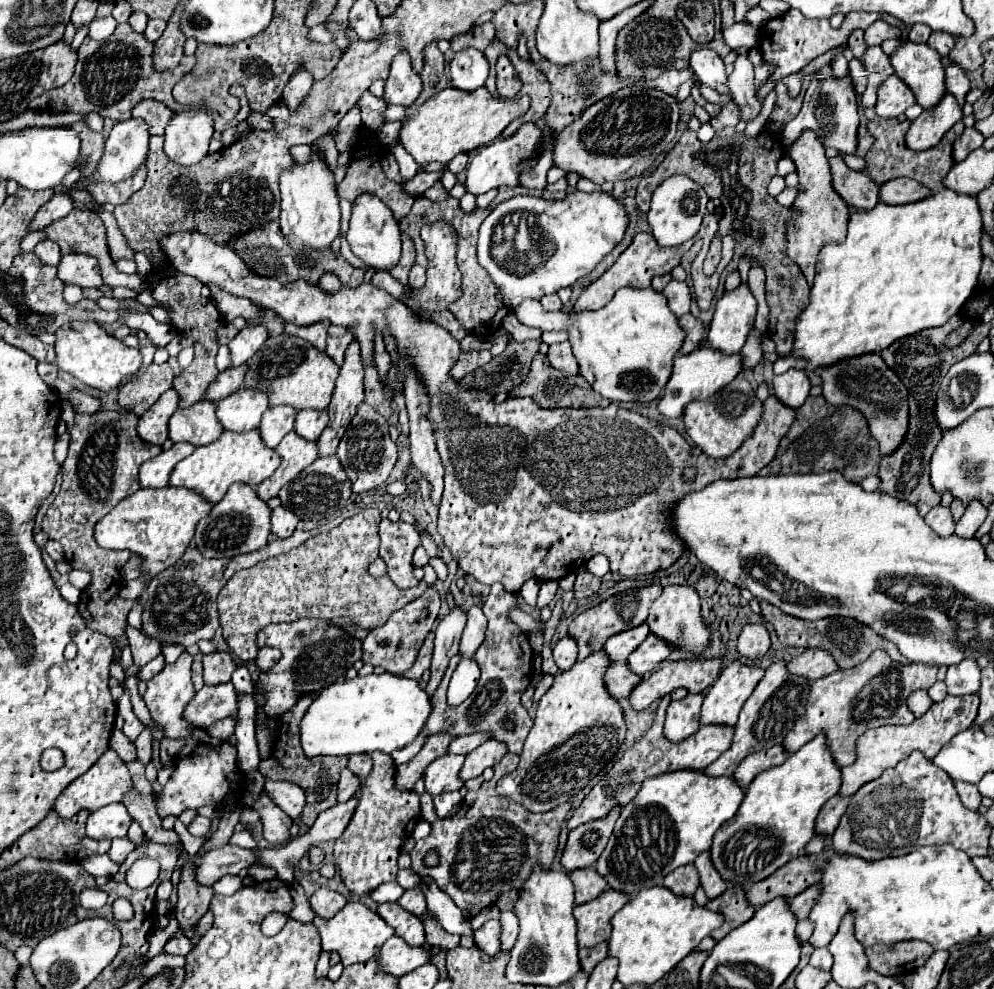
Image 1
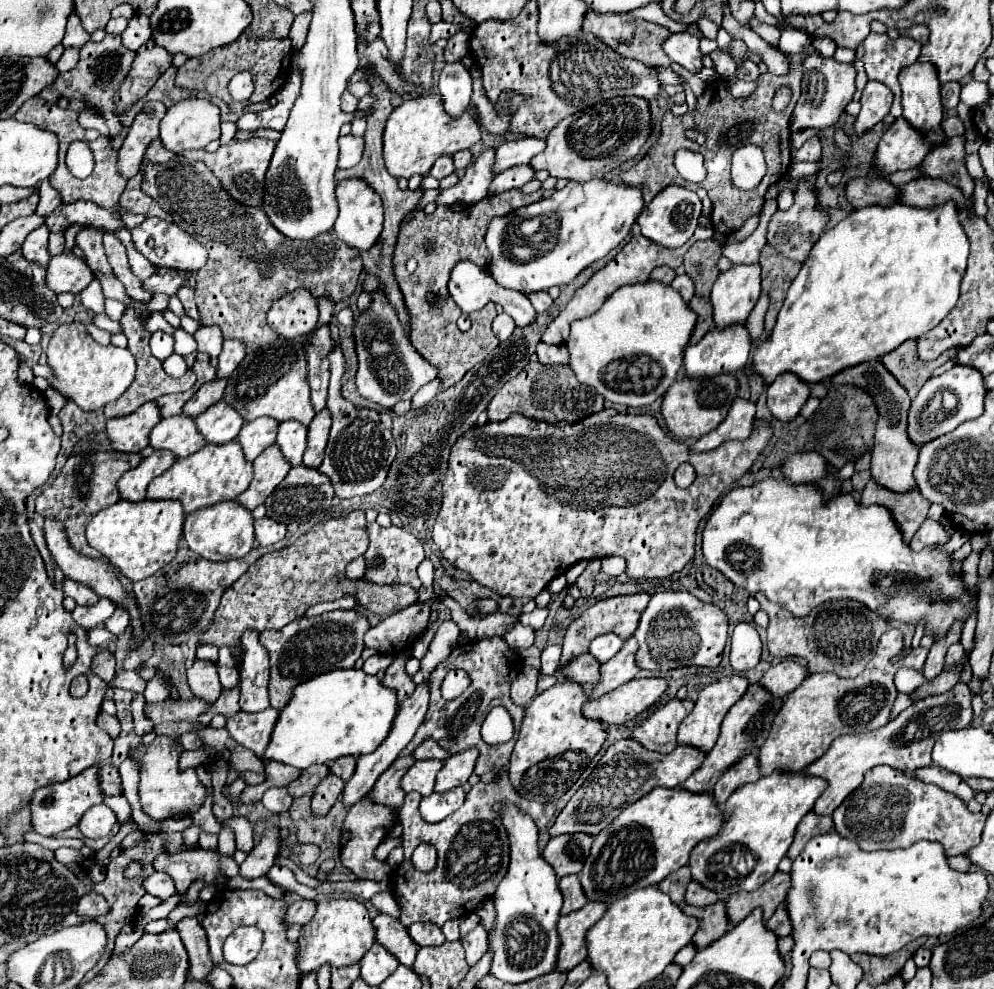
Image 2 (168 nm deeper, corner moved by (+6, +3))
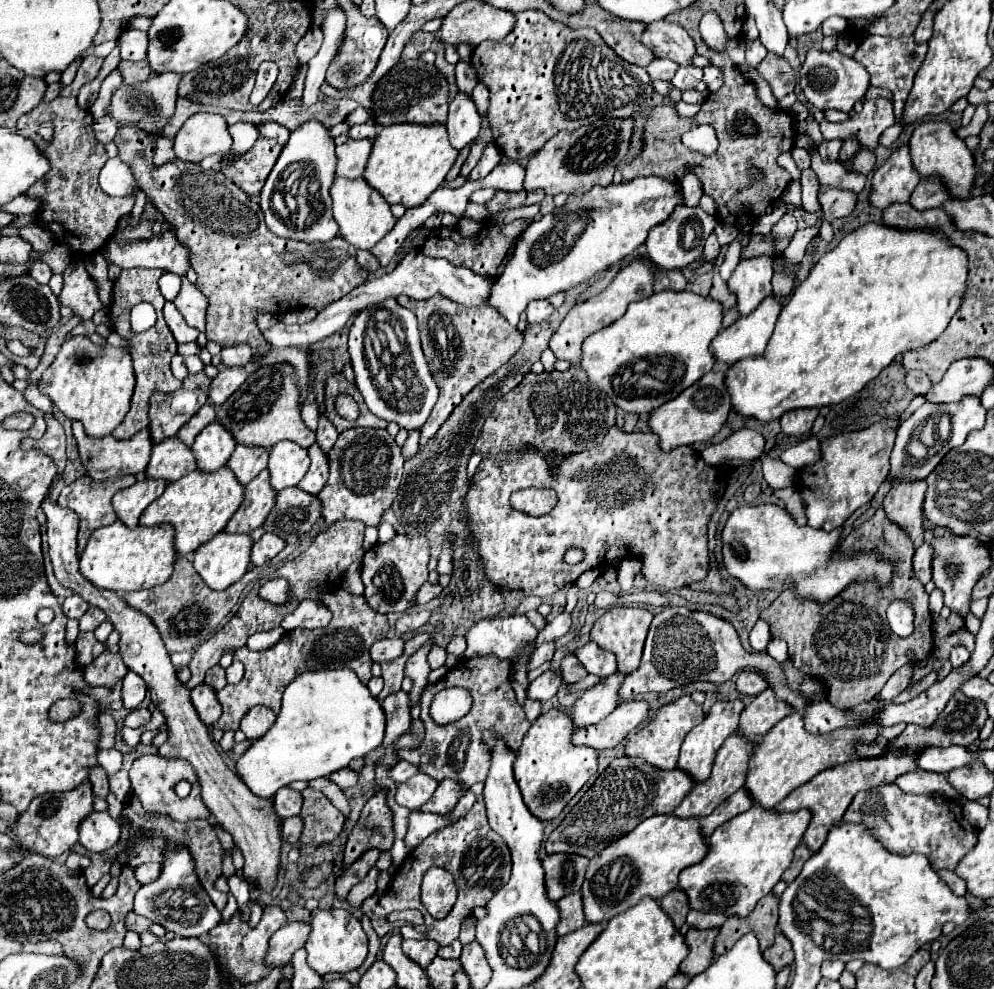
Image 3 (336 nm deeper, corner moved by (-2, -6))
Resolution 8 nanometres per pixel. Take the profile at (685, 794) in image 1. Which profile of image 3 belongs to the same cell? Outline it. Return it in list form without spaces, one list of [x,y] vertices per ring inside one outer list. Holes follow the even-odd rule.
[[[652,816],[644,820],[630,834],[612,842],[588,862],[580,890],[586,920],[590,924],[606,924],[612,916],[636,906],[644,896],[654,900],[664,898],[678,886],[678,874],[684,868],[702,862],[706,852],[708,844],[700,836],[696,818],[682,820],[676,816]]]

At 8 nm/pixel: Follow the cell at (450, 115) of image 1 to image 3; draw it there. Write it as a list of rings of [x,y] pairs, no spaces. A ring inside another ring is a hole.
[[[394,124],[378,130],[374,138],[374,146],[368,158],[368,166],[364,168],[364,180],[378,190],[388,204],[400,204],[404,208],[420,206],[446,178],[452,168],[458,150],[454,150],[448,142],[448,134],[444,126],[420,126],[420,124]]]

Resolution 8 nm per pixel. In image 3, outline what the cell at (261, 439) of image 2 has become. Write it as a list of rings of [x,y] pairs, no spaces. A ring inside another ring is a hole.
[[[236,446],[232,452],[232,458],[226,462],[226,466],[236,474],[236,480],[240,484],[248,484],[254,476],[258,476],[268,464],[268,450],[266,448],[248,448],[248,446]]]

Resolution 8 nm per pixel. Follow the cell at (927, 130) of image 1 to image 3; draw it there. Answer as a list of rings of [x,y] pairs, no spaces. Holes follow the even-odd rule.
[[[902,146],[874,170],[868,202],[878,210],[884,210],[896,202],[908,202],[918,182],[920,176],[912,166],[908,146]]]

